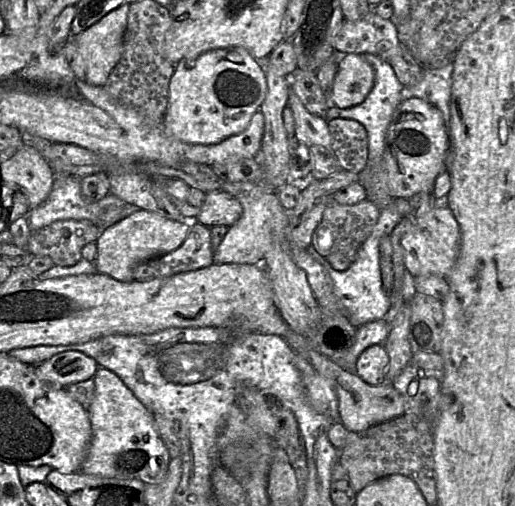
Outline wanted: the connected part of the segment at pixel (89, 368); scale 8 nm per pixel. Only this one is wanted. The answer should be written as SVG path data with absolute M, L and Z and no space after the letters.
M65 351L36 365L36 370L46 383L67 388L73 383L94 378L99 367L93 358L82 352Z

